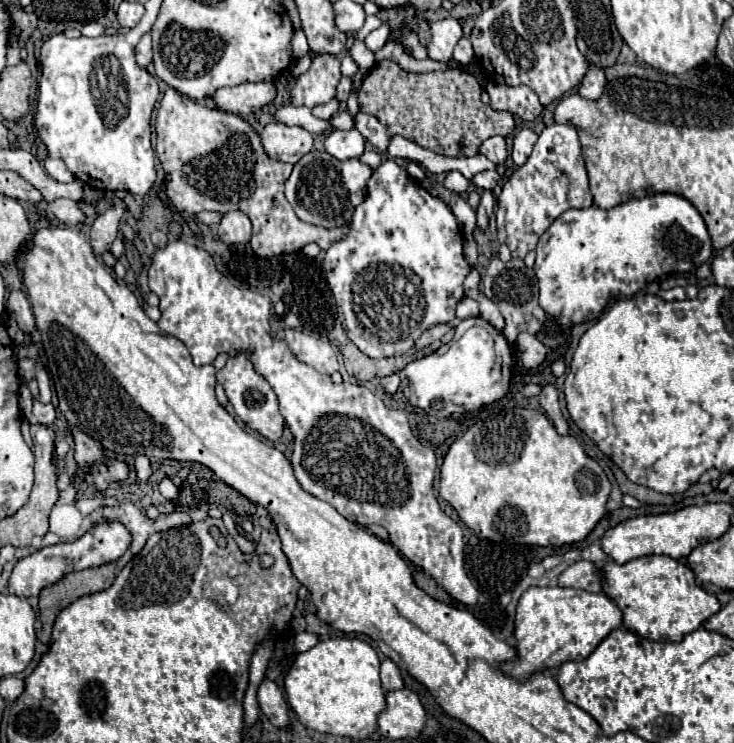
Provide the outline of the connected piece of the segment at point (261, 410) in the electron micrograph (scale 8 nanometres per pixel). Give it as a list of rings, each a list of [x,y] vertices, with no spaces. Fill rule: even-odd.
[[[239,353],[235,357],[229,357],[227,365],[221,371],[217,371],[217,381],[223,385],[225,395],[227,395],[229,403],[233,405],[235,413],[239,415],[239,419],[249,429],[261,433],[269,441],[277,441],[281,437],[281,433],[283,433],[283,417],[279,413],[279,407],[277,407],[277,395],[273,393],[273,389],[265,381],[265,377],[261,377],[259,373],[253,371],[253,365],[247,359],[247,355]]]

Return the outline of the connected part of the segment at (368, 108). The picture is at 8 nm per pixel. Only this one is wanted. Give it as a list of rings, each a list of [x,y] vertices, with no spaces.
[[[393,61],[377,63],[363,81],[359,91],[361,111],[375,115],[387,129],[389,139],[401,135],[429,151],[447,157],[477,155],[485,139],[495,135],[511,135],[515,131],[513,115],[497,113],[481,103],[481,87],[477,79],[463,69],[407,73]]]

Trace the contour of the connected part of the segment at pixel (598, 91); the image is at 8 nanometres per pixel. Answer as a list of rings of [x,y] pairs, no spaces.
[[[591,65],[591,67],[589,67],[589,71],[587,71],[587,75],[583,77],[581,87],[579,87],[579,91],[577,91],[577,93],[579,93],[579,95],[583,95],[585,99],[593,99],[593,101],[597,101],[597,99],[603,95],[605,85],[607,85],[607,79],[605,79],[603,71]]]

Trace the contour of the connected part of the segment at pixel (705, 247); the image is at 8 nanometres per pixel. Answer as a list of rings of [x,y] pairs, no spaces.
[[[655,193],[643,199],[631,199],[613,209],[587,207],[569,209],[557,217],[537,243],[535,275],[539,279],[539,305],[563,327],[597,319],[611,299],[631,297],[647,283],[661,275],[691,271],[713,255],[711,239],[699,211],[683,197],[671,193]]]

